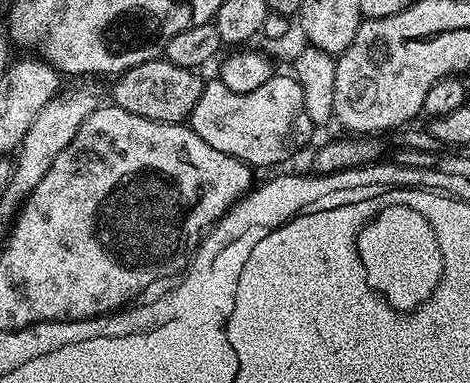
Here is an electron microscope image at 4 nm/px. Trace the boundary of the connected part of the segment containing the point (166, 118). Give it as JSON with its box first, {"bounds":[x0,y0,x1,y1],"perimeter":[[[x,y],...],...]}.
{"bounds":[111,60,206,123],"perimeter":[[[167,60],[143,62],[134,68],[125,70],[119,75],[116,88],[112,92],[111,101],[126,112],[134,112],[134,116],[142,116],[155,122],[187,123],[192,117],[194,104],[198,104],[198,96],[202,96],[206,85],[199,73],[185,70],[181,66]]]}

